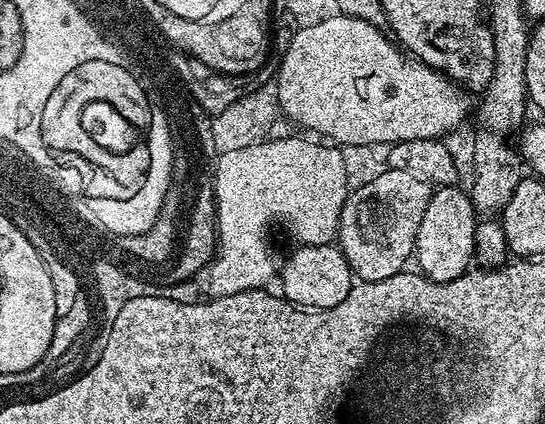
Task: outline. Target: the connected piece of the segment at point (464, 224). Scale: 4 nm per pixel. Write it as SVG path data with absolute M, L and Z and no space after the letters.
M445 185L436 188L429 199L429 207L425 207L425 216L421 219L421 227L417 227L417 239L415 240L414 260L419 260L418 272L430 281L445 283L460 277L462 273L472 268L475 256L474 231L477 222L477 210L472 203L470 196L463 193L455 185Z

